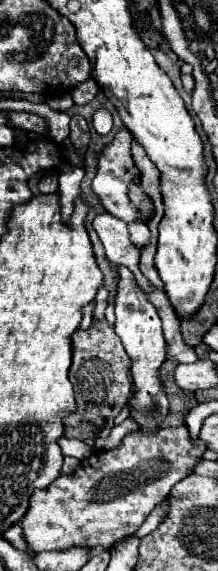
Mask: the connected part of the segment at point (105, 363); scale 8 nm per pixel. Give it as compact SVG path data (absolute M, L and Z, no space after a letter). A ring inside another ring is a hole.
M94 320L88 330L76 330L72 334L72 366L70 366L70 382L74 384L76 394L76 412L64 418L64 436L66 438L106 438L112 430L112 422L118 412L126 406L132 394L128 370L130 370L128 354L120 344L120 338L114 332L114 326L102 320Z

